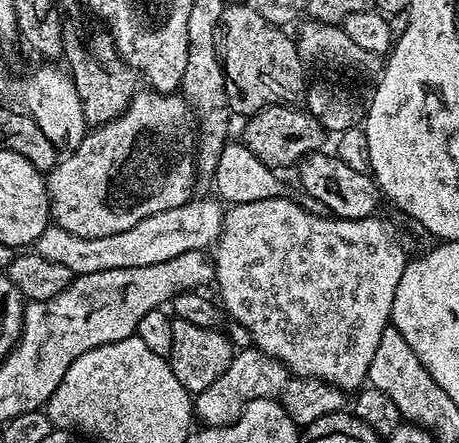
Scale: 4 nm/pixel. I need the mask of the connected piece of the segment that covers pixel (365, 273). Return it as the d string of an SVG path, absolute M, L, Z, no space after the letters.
M261 195L255 199L244 199L233 209L229 208L224 215L224 230L220 232L220 240L214 246L214 285L220 288L219 304L224 312L236 320L246 332L252 336L251 344L270 355L275 361L281 361L288 369L289 374L298 377L313 377L325 381L345 391L356 391L368 380L370 363L374 363L374 351L378 351L378 343L382 339L384 330L389 328L394 307L394 295L398 291L398 283L406 271L410 260L408 245L404 237L388 221L383 221L380 215L363 217L362 219L346 219L323 215L319 217L308 209L303 209L296 201L288 197L267 197Z

